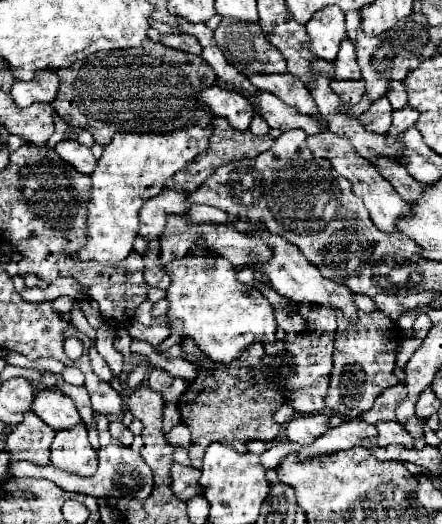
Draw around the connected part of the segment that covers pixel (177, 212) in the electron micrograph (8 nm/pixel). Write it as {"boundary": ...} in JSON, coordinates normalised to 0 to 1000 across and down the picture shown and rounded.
{"boundary":[[[371,359],[357,374],[335,382],[317,405],[317,447],[335,458],[371,443],[380,412],[416,412],[430,401],[430,366]]]}

